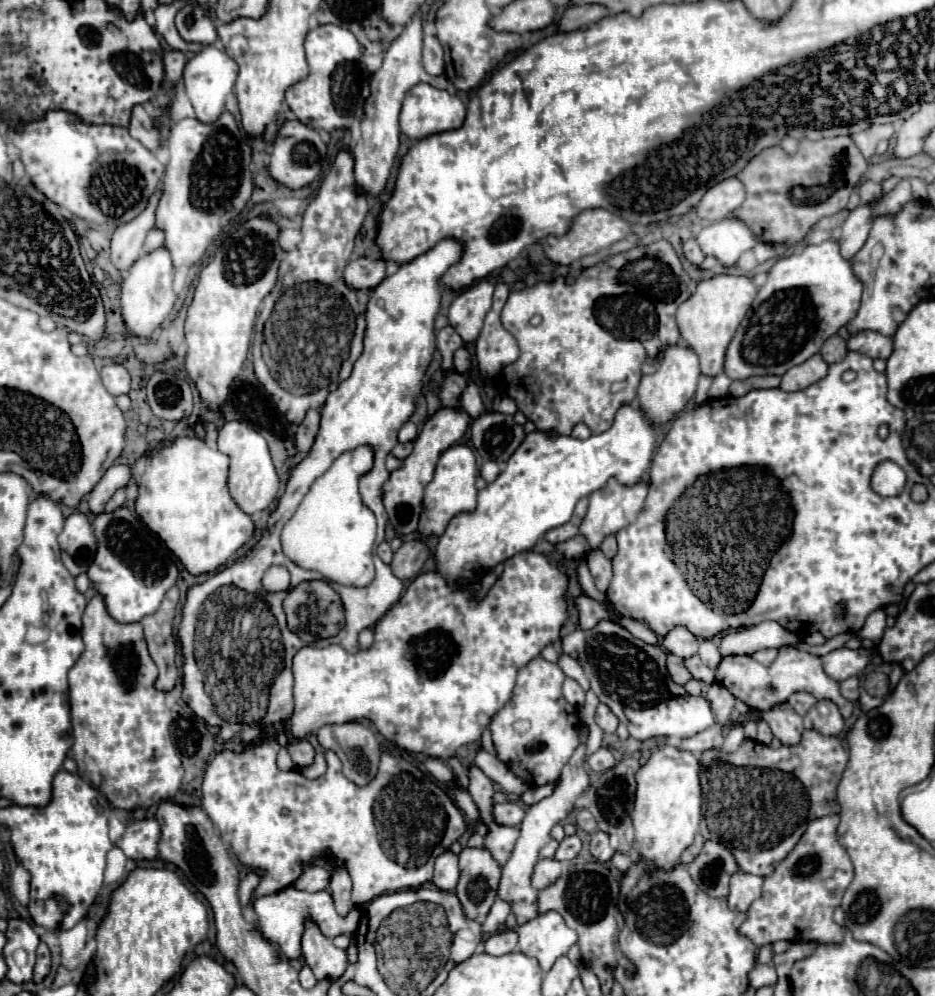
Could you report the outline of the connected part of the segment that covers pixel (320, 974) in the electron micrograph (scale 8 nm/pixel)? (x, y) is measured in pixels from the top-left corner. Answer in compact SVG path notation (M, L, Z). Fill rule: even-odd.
M313 920L305 922L305 932L301 938L305 964L313 970L317 980L331 978L337 980L347 968L347 952L333 946L333 940L323 936Z

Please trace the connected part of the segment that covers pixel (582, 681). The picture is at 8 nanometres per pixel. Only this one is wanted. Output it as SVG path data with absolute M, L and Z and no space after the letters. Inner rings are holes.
M561 656L559 658L559 666L563 668L563 672L569 676L569 678L573 678L573 680L577 680L579 682L579 686L587 692L589 690L589 680L585 678L585 674L583 674L583 668L575 662L575 660L571 660L571 656Z

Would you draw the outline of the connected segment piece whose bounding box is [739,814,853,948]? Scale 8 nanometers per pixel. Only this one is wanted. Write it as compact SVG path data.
M823 816L813 820L797 846L787 854L785 860L781 860L773 874L765 876L763 880L763 894L761 900L755 900L751 908L747 910L747 920L741 924L739 934L747 936L757 948L777 942L777 940L789 940L789 942L817 942L817 944L841 944L845 936L845 928L839 926L833 920L835 906L841 904L841 896L845 888L853 880L853 864L847 856L847 850L837 842L837 830L839 816Z

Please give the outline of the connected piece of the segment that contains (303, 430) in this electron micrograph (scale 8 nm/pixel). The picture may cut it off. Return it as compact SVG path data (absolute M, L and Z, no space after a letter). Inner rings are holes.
M311 408L305 416L305 420L299 424L297 432L295 432L295 446L301 454L307 454L313 440L315 440L315 432L319 428L319 412L315 408Z

